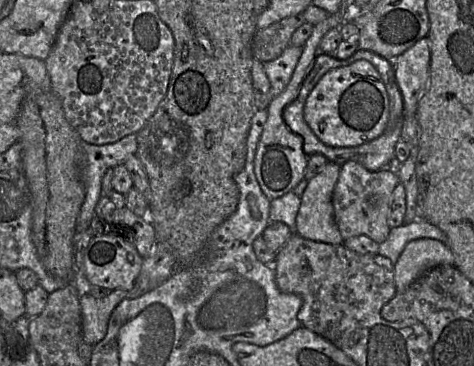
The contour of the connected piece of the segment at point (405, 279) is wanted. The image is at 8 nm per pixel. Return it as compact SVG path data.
M432 238L412 240L394 264L396 293L404 291L427 270L454 264L454 255L446 243Z

